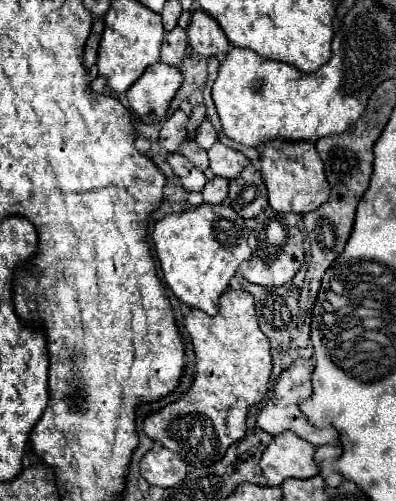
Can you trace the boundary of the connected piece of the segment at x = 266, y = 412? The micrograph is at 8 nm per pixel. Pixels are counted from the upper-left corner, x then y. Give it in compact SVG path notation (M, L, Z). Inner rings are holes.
M296 359L292 367L288 367L286 371L282 371L282 375L278 377L278 381L274 383L274 391L272 391L272 397L266 401L266 405L262 407L260 415L258 415L258 427L264 429L266 433L270 435L280 435L284 431L292 431L296 433L298 437L306 439L308 443L312 443L314 447L320 447L320 445L334 445L338 443L338 433L334 429L318 429L314 427L308 417L298 409L298 401L306 399L312 395L312 371L314 371L314 359Z

